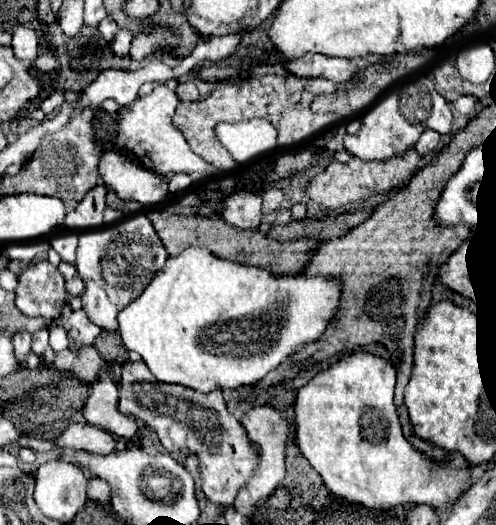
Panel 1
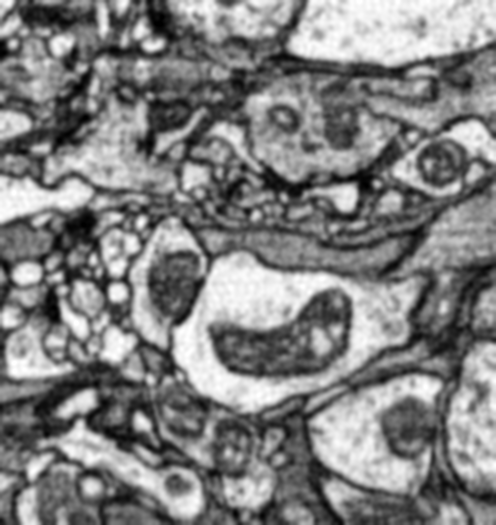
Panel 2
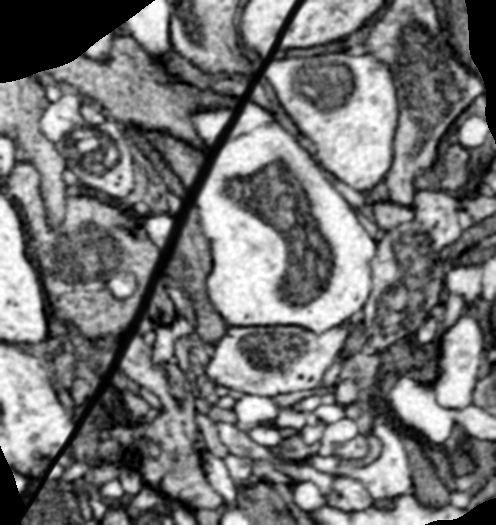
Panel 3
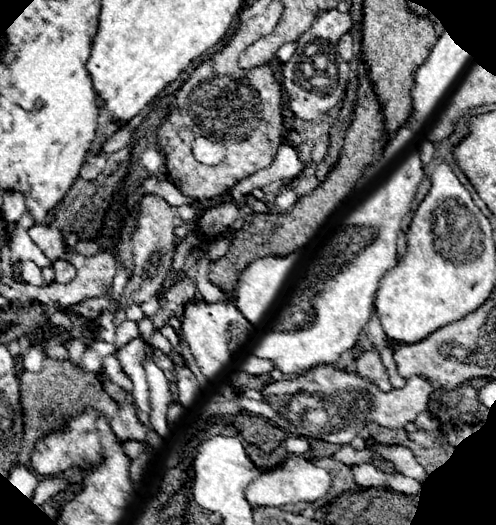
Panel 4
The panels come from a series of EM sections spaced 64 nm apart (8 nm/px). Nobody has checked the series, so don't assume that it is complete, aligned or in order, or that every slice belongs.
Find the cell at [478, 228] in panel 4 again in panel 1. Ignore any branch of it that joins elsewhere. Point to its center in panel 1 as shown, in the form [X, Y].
[348, 426]

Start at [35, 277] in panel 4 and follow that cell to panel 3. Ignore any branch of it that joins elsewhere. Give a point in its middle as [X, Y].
[114, 489]

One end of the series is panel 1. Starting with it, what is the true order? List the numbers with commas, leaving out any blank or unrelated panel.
1, 2, 3, 4

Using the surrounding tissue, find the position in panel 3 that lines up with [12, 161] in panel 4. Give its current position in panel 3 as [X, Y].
[30, 458]

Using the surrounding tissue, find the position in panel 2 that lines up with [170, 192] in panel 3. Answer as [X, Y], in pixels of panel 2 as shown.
[380, 221]

